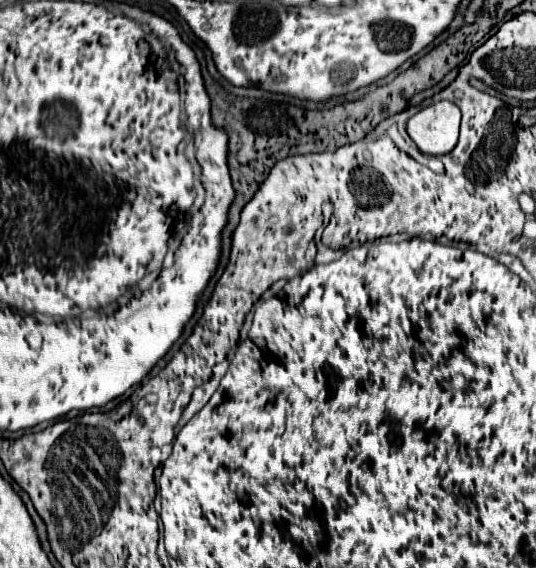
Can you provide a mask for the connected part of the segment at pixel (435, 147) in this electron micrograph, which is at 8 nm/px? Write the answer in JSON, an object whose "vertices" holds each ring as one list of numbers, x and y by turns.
{"vertices":[[448,100,422,108,408,120,408,134,430,156,450,152,458,142,460,108]]}

